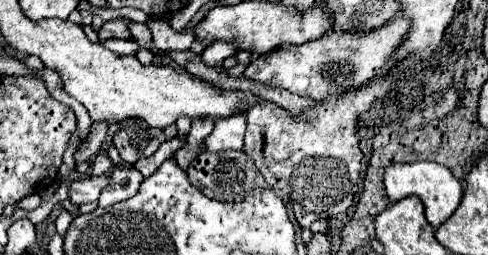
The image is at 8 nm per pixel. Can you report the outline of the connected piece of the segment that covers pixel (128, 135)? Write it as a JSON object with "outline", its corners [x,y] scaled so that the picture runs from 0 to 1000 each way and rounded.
{"outline":[[[248,475],[244,514],[232,529],[232,569],[240,576],[248,624],[273,647],[293,616],[309,616],[330,561],[355,545],[359,529],[359,490],[346,490],[346,506],[305,506],[297,475]]]}

